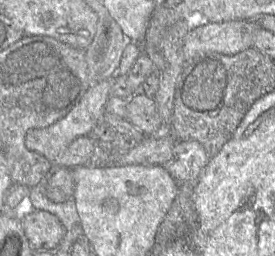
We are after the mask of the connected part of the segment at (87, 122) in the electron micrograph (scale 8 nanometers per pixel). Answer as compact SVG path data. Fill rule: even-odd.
M111 79L93 83L79 103L62 119L49 127L29 130L25 137L26 147L54 163L71 142L79 137L88 136L94 127L99 124L105 112L105 104L110 96L110 88Z

